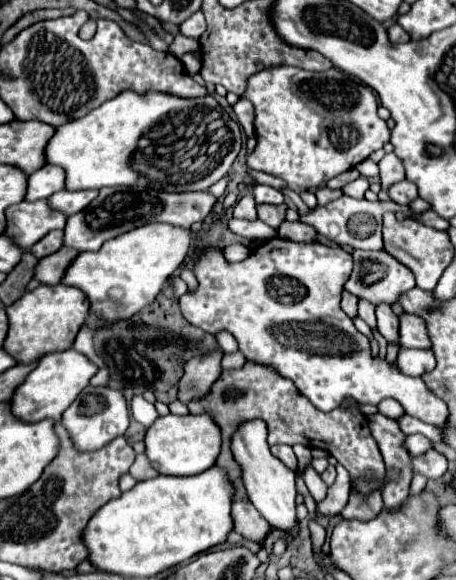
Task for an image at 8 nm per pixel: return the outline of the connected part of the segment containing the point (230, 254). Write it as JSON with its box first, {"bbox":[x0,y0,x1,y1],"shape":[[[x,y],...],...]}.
{"bbox":[223,243,250,262],"shape":[[[236,243],[225,247],[223,249],[223,254],[228,262],[236,262],[247,258],[247,256],[250,254],[250,250],[248,247]]]}

